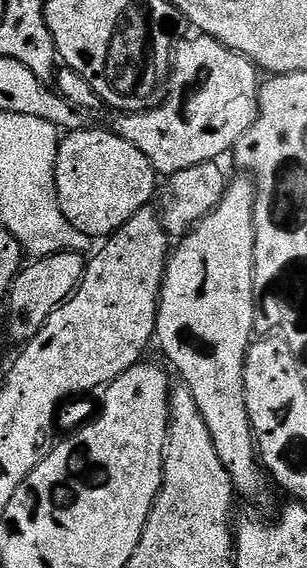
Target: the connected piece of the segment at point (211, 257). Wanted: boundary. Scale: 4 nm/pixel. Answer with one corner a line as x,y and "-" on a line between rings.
241,178
245,180
233,180
230,179
228,181
225,193
223,194
223,198
219,202
219,206
215,206
215,210
211,210
211,214
207,214
207,218
203,218
200,222
196,224
191,231
186,234
186,236
180,237
179,243
181,244
172,249
171,255
165,266
165,278
161,286
161,298
157,306
157,331
155,333
156,343
161,343
161,352
163,355
169,359
168,367
181,375
180,383
191,392
191,398
195,400
195,406
199,408
199,414
203,414
203,422
207,422
207,430
211,434
211,442
215,446
215,454
219,454
219,462
223,462
223,466
227,470
227,474
231,478
231,482
233,483
233,491
236,493
238,497
246,496
249,500
254,500
257,504
265,504
269,500
269,488
271,489
271,480
267,475
264,468
261,466
261,461
257,454
257,445
253,438
253,427
251,426
251,422
249,421
249,415
247,414
247,402
245,401
245,383
243,382
243,370
245,369
245,355
247,354
247,350
249,349
251,341
254,339
255,333
253,333
253,323
256,325
258,323
259,317
257,314
257,302
253,299
253,207
255,206
255,198
257,197
257,190
254,184
254,181
249,178

